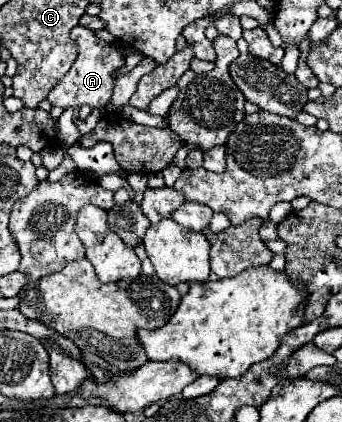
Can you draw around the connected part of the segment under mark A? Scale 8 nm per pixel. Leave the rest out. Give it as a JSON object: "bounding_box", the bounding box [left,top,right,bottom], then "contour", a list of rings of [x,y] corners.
{"bounding_box":[47,26,125,108],"contour":[[[75,26],[71,30],[71,38],[79,46],[79,56],[77,56],[75,64],[71,66],[71,70],[49,92],[47,100],[53,106],[59,106],[59,108],[69,108],[69,106],[79,108],[83,104],[89,104],[91,108],[103,108],[109,102],[111,94],[113,94],[113,86],[115,86],[113,74],[121,66],[125,66],[125,58],[113,44],[103,42],[101,38],[95,36],[95,32],[91,32],[91,30],[83,28],[83,26]]]}

